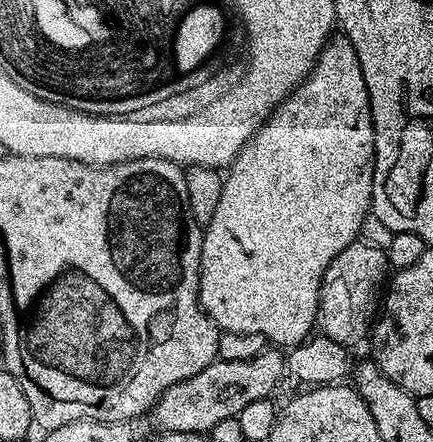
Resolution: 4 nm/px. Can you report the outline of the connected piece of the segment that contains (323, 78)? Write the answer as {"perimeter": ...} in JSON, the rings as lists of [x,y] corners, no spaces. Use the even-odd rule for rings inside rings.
{"perimeter":[[[339,34],[328,40],[327,45],[319,51],[319,56],[315,59],[315,64],[311,67],[310,74],[297,85],[282,100],[267,117],[267,121],[256,130],[245,142],[245,146],[236,154],[234,160],[231,161],[226,169],[225,175],[222,177],[223,189],[221,190],[220,201],[217,202],[217,208],[213,212],[212,220],[202,229],[203,245],[201,246],[201,258],[199,259],[199,307],[206,312],[208,319],[216,328],[227,332],[244,332],[247,336],[264,336],[267,340],[272,340],[272,345],[282,346],[284,349],[291,350],[296,345],[302,344],[312,335],[312,330],[316,327],[317,317],[319,315],[319,288],[322,286],[322,278],[333,258],[340,254],[341,250],[345,250],[351,243],[360,239],[362,230],[362,222],[371,210],[371,191],[373,190],[373,166],[375,165],[375,131],[373,130],[373,118],[371,117],[371,107],[369,106],[369,90],[365,86],[365,74],[361,74],[361,62],[357,62],[357,54],[353,50],[353,46],[349,43],[346,36]]]}

